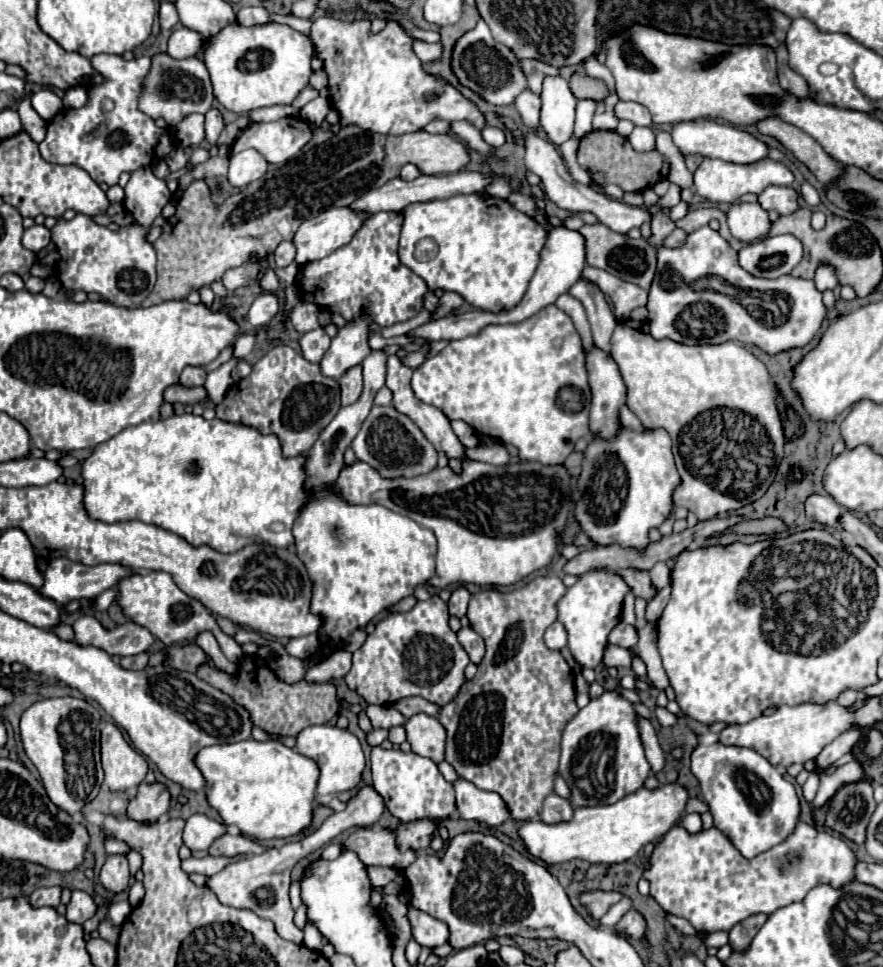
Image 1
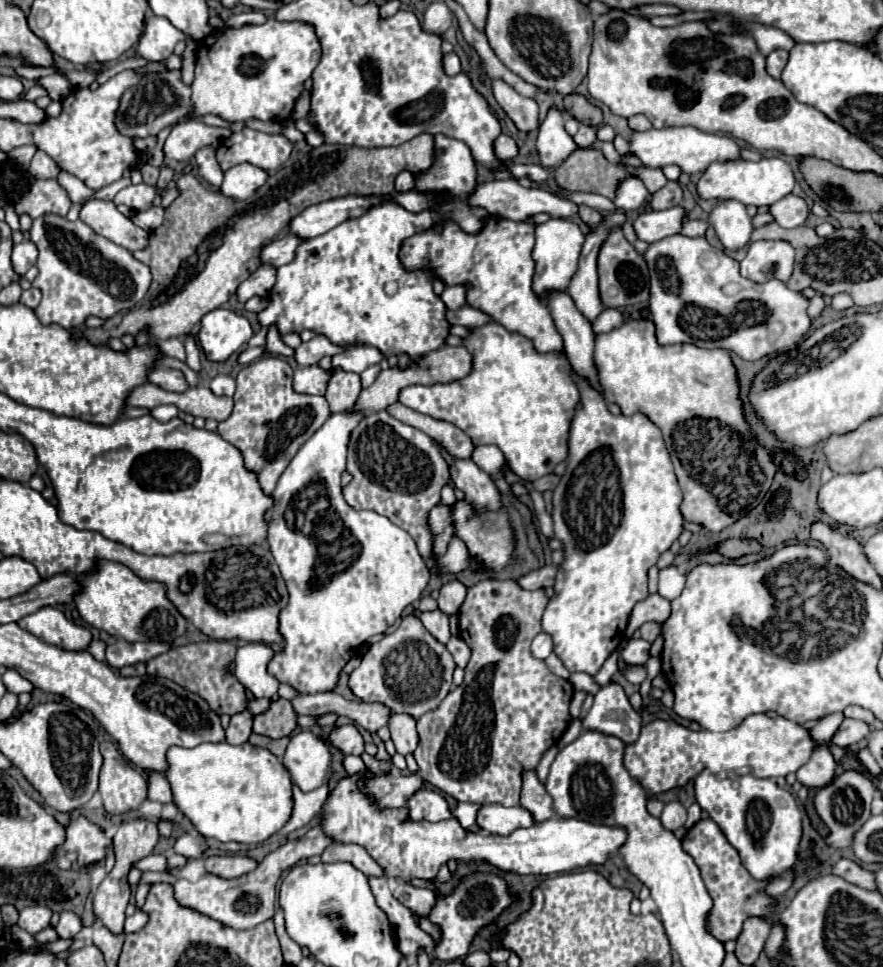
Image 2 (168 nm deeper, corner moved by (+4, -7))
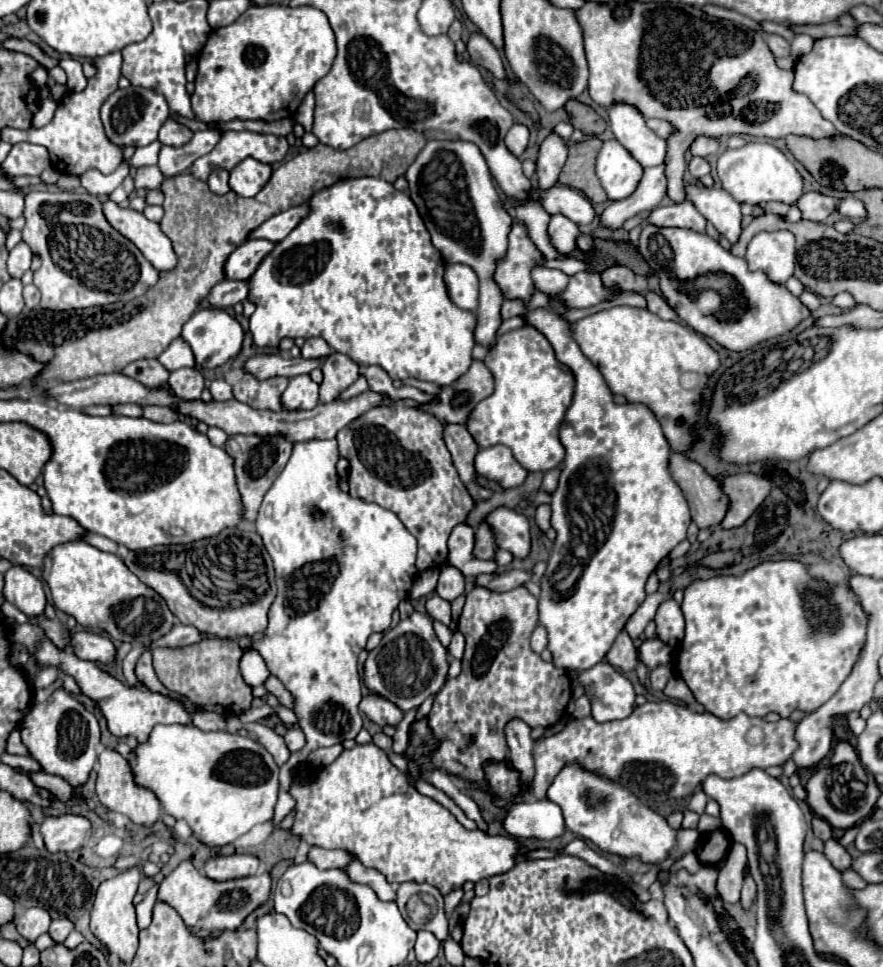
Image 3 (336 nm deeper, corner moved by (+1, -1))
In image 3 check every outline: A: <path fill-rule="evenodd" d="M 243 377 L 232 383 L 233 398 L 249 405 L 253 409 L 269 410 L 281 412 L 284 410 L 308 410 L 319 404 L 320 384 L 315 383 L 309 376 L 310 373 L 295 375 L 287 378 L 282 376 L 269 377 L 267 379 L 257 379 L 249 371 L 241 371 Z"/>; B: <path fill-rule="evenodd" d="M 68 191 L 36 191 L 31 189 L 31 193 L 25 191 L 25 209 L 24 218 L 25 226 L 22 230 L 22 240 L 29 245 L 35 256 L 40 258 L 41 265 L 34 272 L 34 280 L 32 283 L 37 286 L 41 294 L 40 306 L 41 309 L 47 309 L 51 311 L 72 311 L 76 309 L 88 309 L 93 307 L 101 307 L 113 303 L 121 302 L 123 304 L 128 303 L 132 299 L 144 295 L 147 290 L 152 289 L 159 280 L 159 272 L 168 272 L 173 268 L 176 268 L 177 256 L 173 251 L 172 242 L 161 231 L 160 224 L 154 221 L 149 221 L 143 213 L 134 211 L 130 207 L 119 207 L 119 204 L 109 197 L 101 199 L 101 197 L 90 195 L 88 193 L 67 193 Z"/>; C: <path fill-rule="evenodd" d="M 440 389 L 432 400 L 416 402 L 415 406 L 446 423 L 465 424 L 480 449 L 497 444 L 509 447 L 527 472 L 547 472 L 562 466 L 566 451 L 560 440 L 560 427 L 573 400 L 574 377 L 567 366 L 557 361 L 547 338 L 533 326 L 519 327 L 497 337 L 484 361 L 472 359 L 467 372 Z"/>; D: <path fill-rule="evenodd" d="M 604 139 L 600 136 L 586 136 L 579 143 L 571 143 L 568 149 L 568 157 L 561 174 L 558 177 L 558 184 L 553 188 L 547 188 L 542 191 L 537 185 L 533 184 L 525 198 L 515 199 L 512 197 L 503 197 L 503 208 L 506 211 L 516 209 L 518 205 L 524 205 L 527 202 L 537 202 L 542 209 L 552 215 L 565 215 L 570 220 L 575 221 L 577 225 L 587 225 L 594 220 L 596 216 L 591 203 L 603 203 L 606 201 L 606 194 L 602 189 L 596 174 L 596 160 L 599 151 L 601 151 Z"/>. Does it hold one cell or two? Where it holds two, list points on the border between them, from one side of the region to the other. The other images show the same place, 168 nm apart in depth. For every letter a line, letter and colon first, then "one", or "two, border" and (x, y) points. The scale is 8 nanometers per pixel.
A: two, border (289, 378), (287, 386), (281, 394), (281, 403), (285, 409)
B: two, border (102, 199), (101, 209), (104, 218), (158, 272)
C: two, border (484, 361), (493, 377), (493, 388), (489, 394), (472, 408), (468, 413), (465, 423)
D: two, border (558, 184), (565, 184), (575, 188), (592, 202)

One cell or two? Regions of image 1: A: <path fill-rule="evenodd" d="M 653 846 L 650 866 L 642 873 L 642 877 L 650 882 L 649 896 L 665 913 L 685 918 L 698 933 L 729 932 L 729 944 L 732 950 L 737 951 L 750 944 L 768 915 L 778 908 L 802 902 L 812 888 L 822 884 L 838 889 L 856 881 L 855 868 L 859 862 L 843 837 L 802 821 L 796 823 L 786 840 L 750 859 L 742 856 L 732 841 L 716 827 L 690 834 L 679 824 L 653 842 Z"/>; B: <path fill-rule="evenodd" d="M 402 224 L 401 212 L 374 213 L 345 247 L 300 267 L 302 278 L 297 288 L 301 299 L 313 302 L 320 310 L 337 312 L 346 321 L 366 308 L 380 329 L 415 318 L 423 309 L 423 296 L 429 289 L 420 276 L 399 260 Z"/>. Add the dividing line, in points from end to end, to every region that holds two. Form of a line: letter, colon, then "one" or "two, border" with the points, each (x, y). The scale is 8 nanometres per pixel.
A: two, border (767, 915), (762, 912), (753, 913), (736, 923), (729, 931)
B: one

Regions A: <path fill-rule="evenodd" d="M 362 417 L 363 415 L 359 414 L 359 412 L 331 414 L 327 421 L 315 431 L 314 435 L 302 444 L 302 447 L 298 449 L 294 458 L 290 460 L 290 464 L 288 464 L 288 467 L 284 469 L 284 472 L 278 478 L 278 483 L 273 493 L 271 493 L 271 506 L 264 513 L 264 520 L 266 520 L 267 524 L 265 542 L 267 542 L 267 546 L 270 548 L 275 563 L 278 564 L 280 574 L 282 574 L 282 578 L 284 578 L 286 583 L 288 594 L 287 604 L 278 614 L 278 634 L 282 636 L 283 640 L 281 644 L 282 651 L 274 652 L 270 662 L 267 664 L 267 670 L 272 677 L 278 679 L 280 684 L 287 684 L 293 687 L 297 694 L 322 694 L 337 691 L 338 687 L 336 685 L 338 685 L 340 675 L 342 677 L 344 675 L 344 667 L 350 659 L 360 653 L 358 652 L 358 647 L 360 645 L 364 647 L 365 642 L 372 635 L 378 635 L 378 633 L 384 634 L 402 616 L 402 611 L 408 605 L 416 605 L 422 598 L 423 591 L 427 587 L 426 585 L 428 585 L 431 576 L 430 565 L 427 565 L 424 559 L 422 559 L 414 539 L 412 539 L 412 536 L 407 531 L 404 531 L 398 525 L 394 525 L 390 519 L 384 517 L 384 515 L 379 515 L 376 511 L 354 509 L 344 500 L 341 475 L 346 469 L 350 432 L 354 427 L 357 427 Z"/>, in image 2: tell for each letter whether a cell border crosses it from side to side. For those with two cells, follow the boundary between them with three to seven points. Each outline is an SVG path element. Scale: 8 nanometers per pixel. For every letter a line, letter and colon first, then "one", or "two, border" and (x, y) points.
A: one

